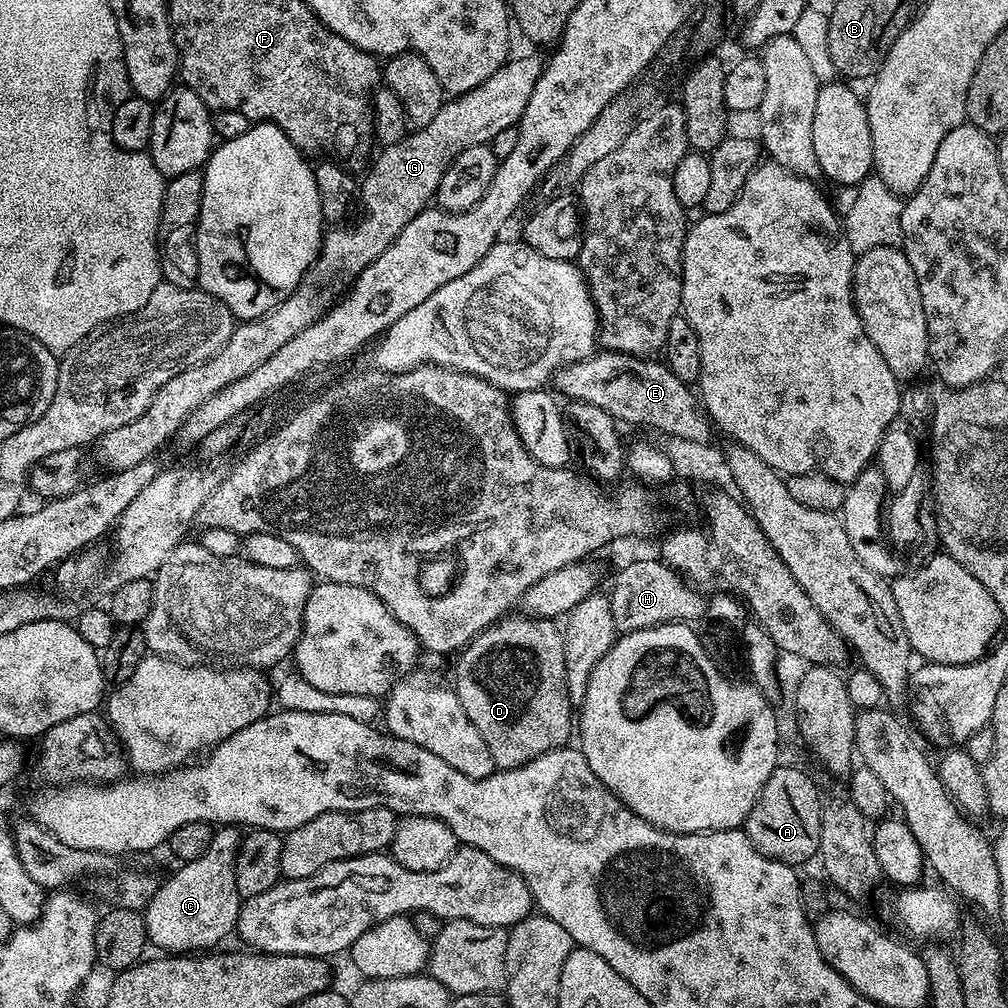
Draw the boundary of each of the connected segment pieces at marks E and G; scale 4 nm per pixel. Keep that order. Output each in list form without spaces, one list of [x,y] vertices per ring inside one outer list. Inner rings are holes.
[[[607,350],[597,351],[587,356],[585,360],[579,360],[573,364],[567,364],[553,372],[550,381],[551,387],[555,389],[565,401],[580,400],[583,404],[598,406],[598,410],[606,410],[621,425],[641,424],[644,428],[657,428],[665,432],[668,438],[690,439],[693,442],[709,443],[713,438],[713,425],[710,423],[697,393],[687,384],[683,384],[668,369],[667,364],[657,362],[652,358],[643,356],[631,356],[625,352],[609,352]]]
[[[520,56],[517,60],[516,57],[509,59],[508,63],[501,66],[497,72],[490,74],[490,78],[486,78],[486,82],[482,82],[482,86],[474,86],[474,90],[451,97],[438,110],[438,115],[430,122],[426,122],[426,126],[409,131],[398,142],[381,147],[379,149],[380,157],[378,157],[378,152],[375,159],[371,161],[373,164],[372,169],[368,172],[368,177],[362,180],[358,188],[359,203],[364,203],[364,208],[369,212],[369,216],[361,224],[354,225],[353,228],[336,226],[325,231],[320,246],[320,255],[308,267],[308,273],[301,278],[299,286],[296,287],[295,292],[290,294],[290,298],[286,298],[274,310],[270,310],[258,318],[237,323],[232,329],[226,346],[222,346],[222,350],[218,350],[210,358],[198,362],[198,366],[190,366],[186,370],[182,370],[182,374],[174,374],[174,378],[170,378],[170,382],[166,382],[166,386],[162,386],[162,390],[158,390],[158,394],[150,402],[150,406],[146,406],[146,410],[138,418],[134,418],[134,422],[130,422],[126,426],[118,426],[118,430],[110,430],[106,434],[102,434],[94,445],[94,451],[96,451],[97,462],[104,467],[104,470],[121,472],[130,466],[138,466],[138,462],[151,461],[152,455],[171,436],[173,439],[179,433],[180,427],[186,422],[189,414],[198,410],[198,406],[202,406],[202,402],[206,402],[206,398],[214,398],[214,394],[218,394],[218,390],[230,386],[230,382],[243,378],[245,374],[250,374],[250,370],[256,369],[257,366],[262,366],[262,362],[266,362],[266,358],[271,358],[285,342],[290,342],[290,338],[302,334],[302,330],[306,330],[306,326],[314,326],[314,322],[318,322],[318,318],[325,316],[345,291],[355,284],[357,278],[362,274],[362,270],[366,270],[366,266],[370,266],[370,262],[374,262],[400,237],[402,230],[406,230],[406,226],[410,226],[410,222],[416,215],[433,203],[446,170],[452,165],[458,154],[462,154],[476,144],[491,145],[494,134],[507,128],[514,128],[519,124],[522,114],[526,110],[526,102],[530,102],[530,94],[534,94],[541,71],[542,60],[536,56]]]

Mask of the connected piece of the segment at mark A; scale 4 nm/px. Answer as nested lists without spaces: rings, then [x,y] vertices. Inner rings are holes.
[[[777,766],[770,778],[766,778],[766,786],[762,786],[760,797],[742,825],[752,845],[763,856],[793,866],[801,866],[819,853],[820,792],[802,769],[800,766]]]

